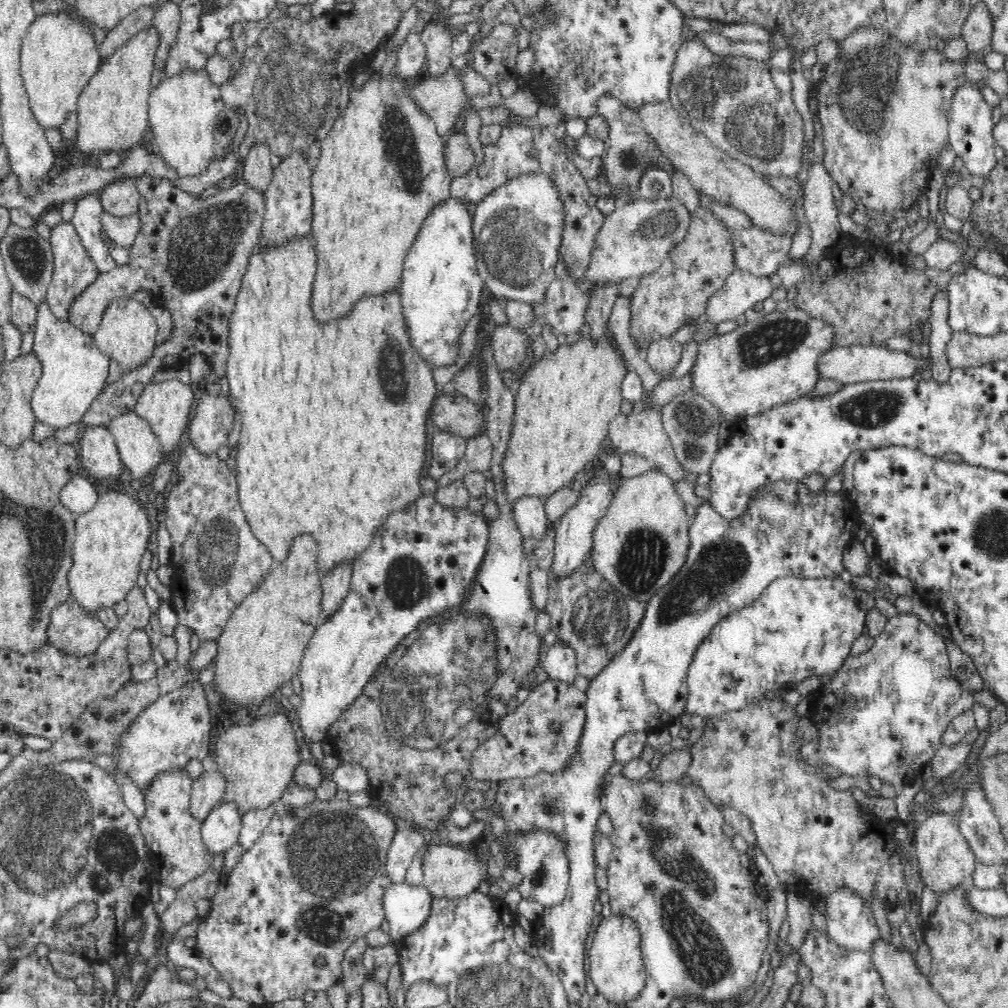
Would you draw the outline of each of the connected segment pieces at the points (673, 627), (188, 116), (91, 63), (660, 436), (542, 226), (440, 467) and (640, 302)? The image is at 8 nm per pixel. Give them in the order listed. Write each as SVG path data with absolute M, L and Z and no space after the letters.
M800 480L778 481L762 486L761 491L748 502L745 514L733 520L725 520L715 512L706 500L696 507L689 526L690 546L686 562L646 603L638 629L626 642L625 648L614 654L612 661L596 677L590 679L586 695L584 726L576 746L576 752L566 760L566 766L554 773L538 773L530 778L497 781L496 799L493 810L501 816L508 830L520 831L522 835L534 831L548 831L556 835L564 847L564 857L568 859L569 883L562 904L546 909L536 922L536 938L542 942L539 957L558 976L565 988L567 1000L577 1004L584 994L586 968L584 950L590 936L594 920L594 906L599 896L595 869L597 860L594 850L594 837L598 832L599 816L604 812L602 790L605 776L617 762L613 756L614 743L627 732L644 731L649 728L666 728L673 719L682 714L688 698L687 673L698 645L710 631L732 612L749 607L759 599L774 579L785 577L831 578L836 579L844 572L842 560L844 550L857 536L863 534L863 523L857 514L854 497L842 490L833 492L820 490L810 492Z
M182 70L178 75L166 77L159 82L157 87L151 89L148 99L149 104L149 125L153 137L151 142L155 151L166 161L166 165L176 171L178 179L186 177L196 177L203 175L208 165L216 160L215 154L221 151L214 139L214 128L217 116L226 108L223 102L220 86L208 77L208 71L202 70Z
M42 14L34 19L22 37L21 75L30 108L46 130L59 129L68 116L76 114L82 89L99 69L101 54L87 20L70 19L66 14Z
M644 398L640 402L635 402L634 412L630 413L627 417L623 417L620 414L615 423L610 426L608 437L612 440L613 447L618 447L625 454L632 453L645 457L671 479L682 480L686 476L684 474L685 470L683 470L683 467L676 459L667 433L664 431L661 410L651 410L645 404Z
M543 173L510 179L476 205L473 214L474 256L485 290L522 290L526 282L542 276L555 276L557 238L565 224L565 206L555 182Z
M440 431L432 436L430 442L430 475L434 479L439 479L444 474L454 472L456 466L462 461L466 454L467 440L462 436Z
M706 209L695 211L689 231L666 256L658 270L641 278L637 291L631 296L630 339L646 354L649 346L664 337L670 337L680 327L692 323L705 314L707 302L713 294L724 286L726 279L734 271L734 247L730 243L730 233L722 222Z

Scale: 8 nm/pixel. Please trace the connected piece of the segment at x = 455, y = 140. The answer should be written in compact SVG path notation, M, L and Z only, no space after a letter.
M464 128L454 130L454 133L444 138L444 142L446 142L444 160L450 178L466 176L475 163Z

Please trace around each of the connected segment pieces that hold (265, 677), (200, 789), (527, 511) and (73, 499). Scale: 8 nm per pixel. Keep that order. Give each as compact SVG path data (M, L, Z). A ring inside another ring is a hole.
M300 536L300 538L296 538L294 544L292 544L292 550L289 550L287 557L282 562L276 562L270 570L270 574L264 576L264 580L260 581L256 590L246 595L246 598L243 598L243 601L233 609L228 622L224 625L222 634L217 638L217 654L214 658L214 680L212 681L212 687L215 691L219 692L221 696L226 698L230 703L238 704L254 712L254 710L260 708L266 698L272 697L277 690L280 690L282 684L292 681L298 672L300 672L299 666L301 665L307 644L310 638L312 638L315 628L320 625L322 602L321 577L322 576L318 574L316 562L316 542L314 542L310 536Z
M218 770L204 771L191 786L190 814L203 823L205 818L221 804L225 793L226 779Z
M536 496L522 497L513 504L513 512L523 538L544 540L548 536L553 523L547 518L544 500Z
M79 474L70 479L60 492L58 498L64 507L70 510L72 516L78 517L89 511L98 500L94 482L88 480L84 474Z

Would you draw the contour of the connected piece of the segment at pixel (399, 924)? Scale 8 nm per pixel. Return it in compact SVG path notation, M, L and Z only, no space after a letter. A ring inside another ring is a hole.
M406 881L392 883L383 894L383 915L389 923L389 934L394 942L413 934L430 915L433 897L422 886L412 886Z

